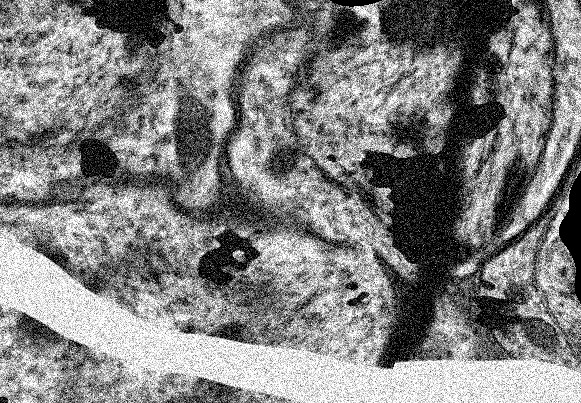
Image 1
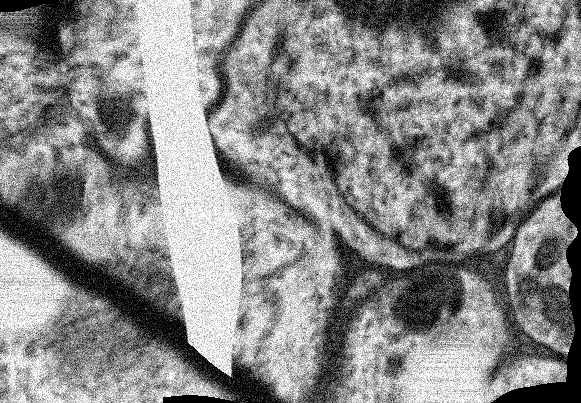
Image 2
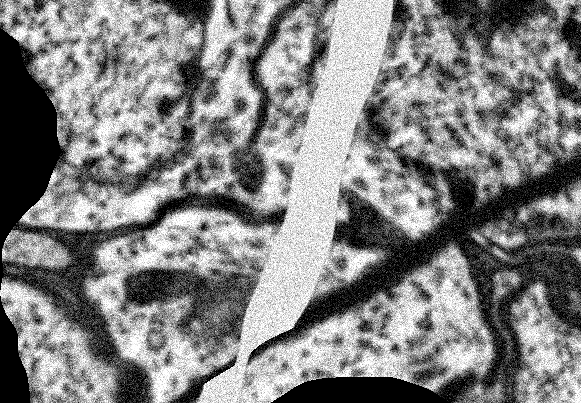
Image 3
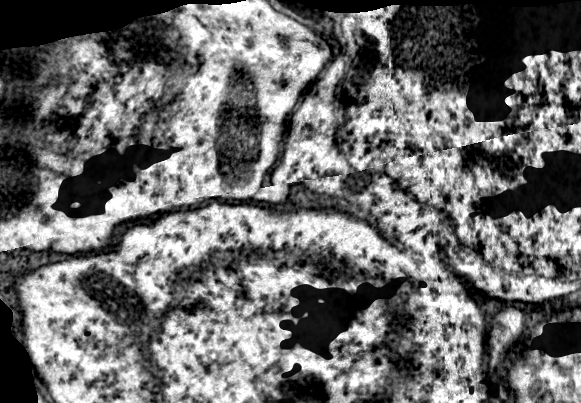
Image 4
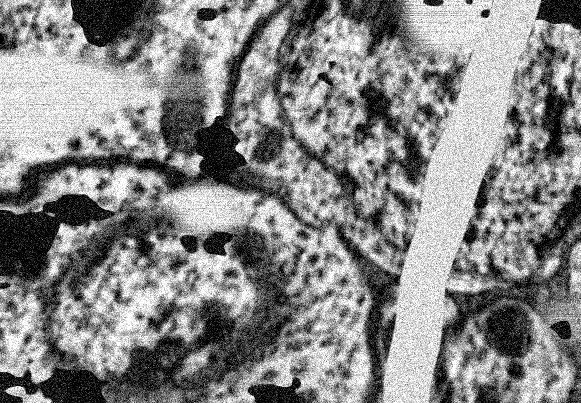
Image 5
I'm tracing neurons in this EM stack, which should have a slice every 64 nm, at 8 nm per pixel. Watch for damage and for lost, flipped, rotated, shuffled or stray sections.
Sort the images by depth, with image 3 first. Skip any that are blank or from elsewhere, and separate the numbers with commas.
3, 2, 1, 5, 4

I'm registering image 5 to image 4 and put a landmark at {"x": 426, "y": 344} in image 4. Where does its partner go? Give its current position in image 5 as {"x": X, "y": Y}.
{"x": 317, "y": 312}

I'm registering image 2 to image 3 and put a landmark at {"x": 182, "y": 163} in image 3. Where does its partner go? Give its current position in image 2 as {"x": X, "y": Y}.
{"x": 50, "y": 137}

